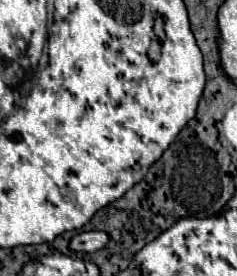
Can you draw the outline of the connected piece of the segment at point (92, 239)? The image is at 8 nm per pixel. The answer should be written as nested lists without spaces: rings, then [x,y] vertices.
[[[82,231],[70,241],[70,249],[76,253],[94,253],[108,243],[106,231]]]

